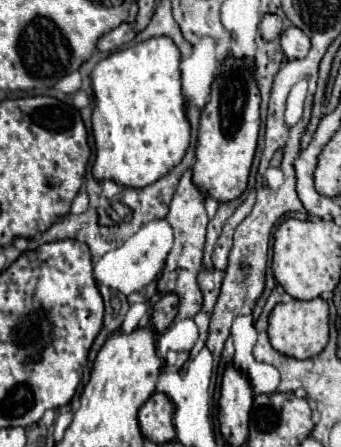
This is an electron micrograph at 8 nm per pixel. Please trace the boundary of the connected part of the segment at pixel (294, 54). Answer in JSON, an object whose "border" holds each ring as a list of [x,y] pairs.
{"border":[[[288,26],[280,36],[280,46],[286,58],[302,58],[310,50],[310,38],[296,26]]]}

